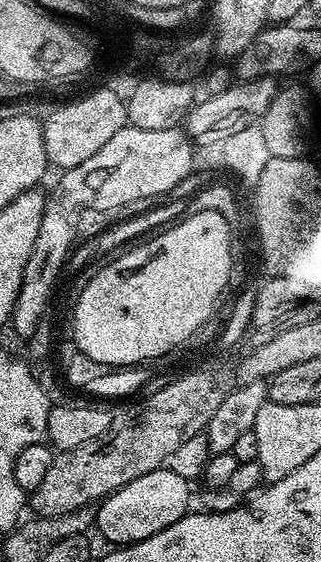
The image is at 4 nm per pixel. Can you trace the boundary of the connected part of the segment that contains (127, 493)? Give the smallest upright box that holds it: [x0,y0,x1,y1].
[94,466,192,546]

